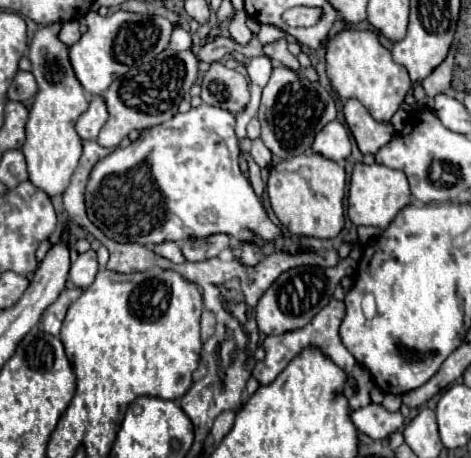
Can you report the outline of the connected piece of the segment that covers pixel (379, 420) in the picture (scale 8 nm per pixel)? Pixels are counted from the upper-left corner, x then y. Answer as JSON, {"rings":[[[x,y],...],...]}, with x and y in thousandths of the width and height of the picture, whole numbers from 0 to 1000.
{"rings":[[[813,882],[766,886],[758,900],[745,900],[741,908],[745,908],[754,934],[792,961],[813,961],[860,926],[847,895],[826,900],[813,891]]]}

